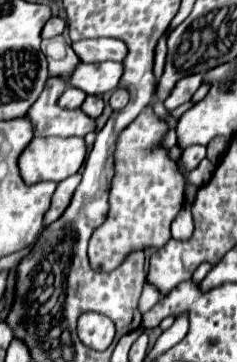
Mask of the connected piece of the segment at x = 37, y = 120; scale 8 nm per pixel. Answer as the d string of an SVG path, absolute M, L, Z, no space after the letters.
M48 79L48 85L44 87L42 95L38 97L38 101L28 111L28 117L30 117L32 125L34 125L34 135L58 135L58 137L78 135L78 137L84 137L88 131L94 131L94 119L86 117L80 109L68 111L68 109L58 107L58 95L62 95L64 89L66 89L66 81Z

